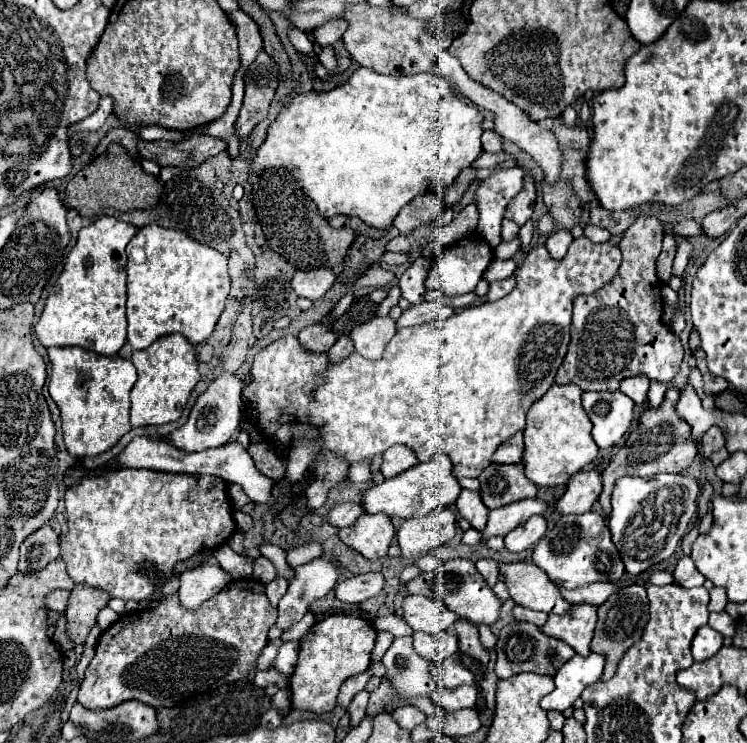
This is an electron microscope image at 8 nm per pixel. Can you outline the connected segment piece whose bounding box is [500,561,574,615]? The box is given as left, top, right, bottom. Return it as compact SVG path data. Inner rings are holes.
M500 563L500 573L506 577L510 597L526 609L564 615L574 607L562 597L560 589L556 589L548 575L534 563Z

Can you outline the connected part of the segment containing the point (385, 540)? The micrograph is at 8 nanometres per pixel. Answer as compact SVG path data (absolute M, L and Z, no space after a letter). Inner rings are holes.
M364 513L356 525L344 527L338 531L340 539L352 547L354 551L362 553L366 559L384 559L388 555L388 547L394 539L394 527L388 515L368 515Z

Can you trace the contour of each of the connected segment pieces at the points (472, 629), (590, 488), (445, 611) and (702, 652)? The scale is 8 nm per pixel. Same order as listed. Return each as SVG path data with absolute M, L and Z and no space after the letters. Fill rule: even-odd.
M458 619L458 621L454 623L454 629L456 629L456 633L458 633L460 651L462 651L462 653L468 653L468 655L474 657L474 659L478 659L482 665L488 665L490 655L488 655L486 647L484 647L482 641L480 641L478 627L472 625L472 623L466 621L466 619Z
M598 469L580 471L568 481L566 493L558 501L556 509L562 515L586 513L598 501L600 493L602 493L602 471Z
M408 595L402 601L402 611L404 621L414 631L424 631L430 635L446 631L458 619L458 615L452 613L442 601L428 599L422 595Z
M708 625L700 627L696 637L694 637L694 641L692 641L694 661L704 661L704 659L712 657L722 647L722 639L724 637L716 629L712 629Z

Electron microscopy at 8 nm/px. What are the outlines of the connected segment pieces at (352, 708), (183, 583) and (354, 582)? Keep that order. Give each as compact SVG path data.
M360 691L360 693L352 699L352 703L348 705L348 713L350 713L350 717L352 717L352 725L358 725L358 723L362 721L362 717L366 715L368 697L370 697L368 691Z
M204 565L192 571L184 571L180 575L180 591L178 591L180 605L188 611L194 611L206 599L224 589L228 581L230 577L220 567L214 565Z
M364 573L342 581L336 587L336 597L344 603L362 603L370 597L376 597L382 589L384 589L382 573Z

